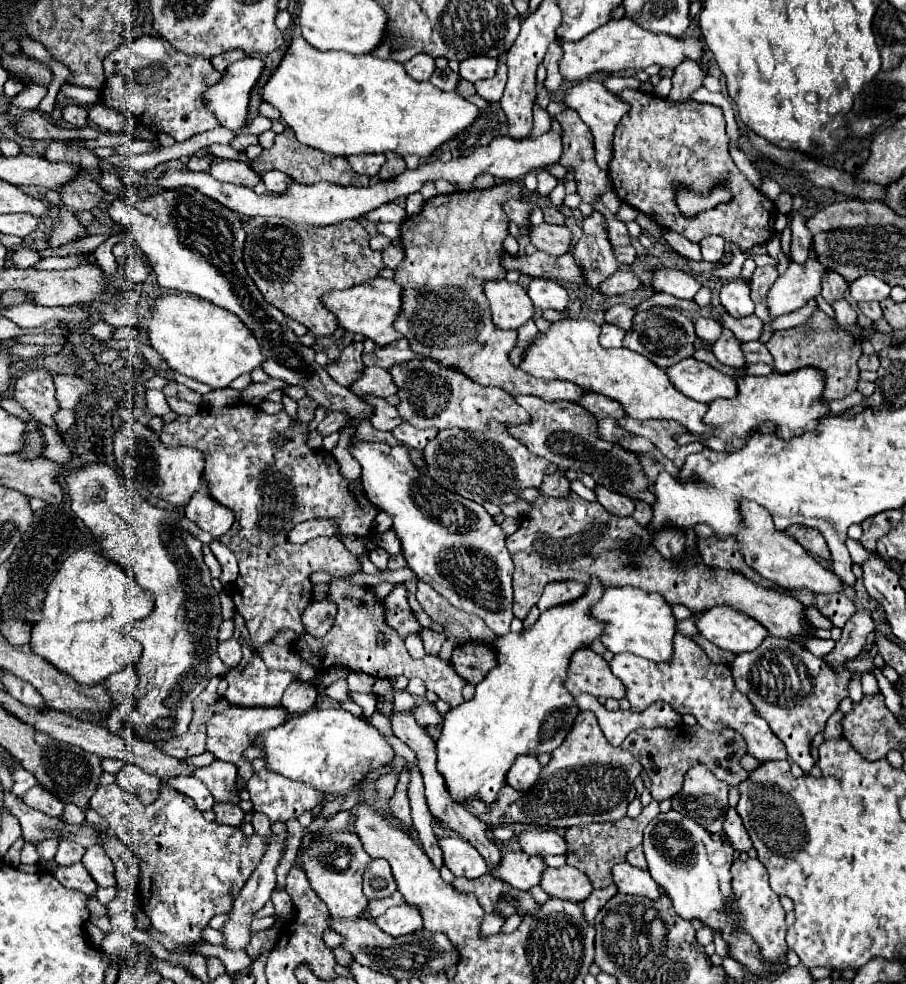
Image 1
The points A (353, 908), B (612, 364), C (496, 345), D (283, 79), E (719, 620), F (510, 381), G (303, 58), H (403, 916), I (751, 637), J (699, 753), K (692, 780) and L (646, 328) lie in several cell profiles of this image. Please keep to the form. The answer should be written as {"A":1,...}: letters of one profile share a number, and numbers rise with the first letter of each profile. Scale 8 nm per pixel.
{"A":1,"B":2,"C":3,"D":4,"E":5,"F":3,"G":4,"H":6,"I":5,"J":7,"K":8,"L":9}

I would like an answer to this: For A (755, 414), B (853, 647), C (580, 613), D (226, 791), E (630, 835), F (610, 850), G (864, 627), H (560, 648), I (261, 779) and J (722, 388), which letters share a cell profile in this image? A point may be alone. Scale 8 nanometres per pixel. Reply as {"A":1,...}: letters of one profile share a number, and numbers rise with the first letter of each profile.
{"A":1,"B":2,"C":3,"D":4,"E":5,"F":5,"G":2,"H":3,"I":6,"J":7}

